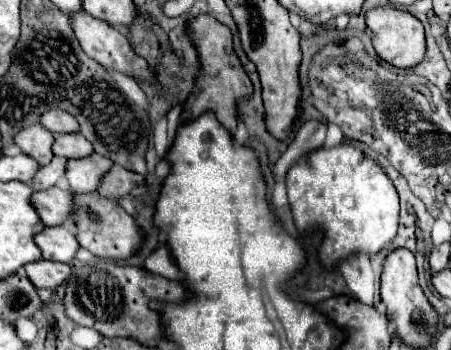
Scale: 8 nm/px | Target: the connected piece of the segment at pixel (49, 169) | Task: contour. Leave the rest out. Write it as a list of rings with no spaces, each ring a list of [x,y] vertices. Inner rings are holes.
[[[55,156],[47,166],[41,166],[39,172],[33,176],[31,180],[31,188],[33,190],[47,190],[51,186],[55,186],[67,172],[67,160]]]

